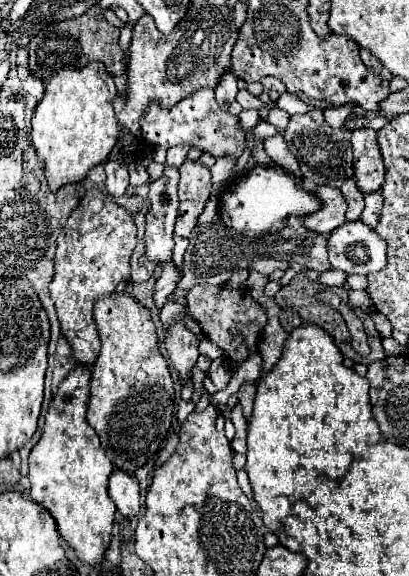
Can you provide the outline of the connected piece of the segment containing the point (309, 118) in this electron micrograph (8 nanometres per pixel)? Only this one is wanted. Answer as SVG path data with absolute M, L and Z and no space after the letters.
M310 111L304 115L290 117L290 123L286 127L284 139L292 151L292 155L300 163L300 171L306 181L314 185L330 185L330 187L342 187L346 179L354 177L354 159L352 159L352 147L348 133L340 129L332 129L326 121L322 111Z

